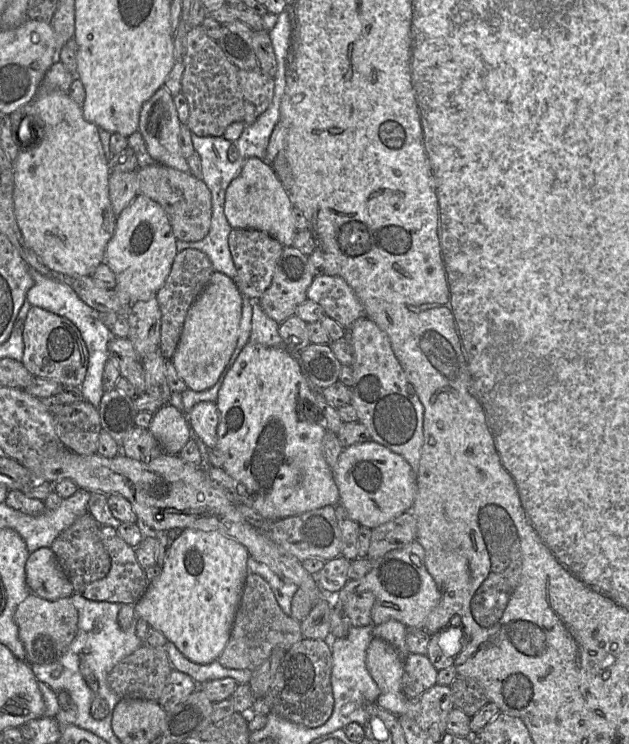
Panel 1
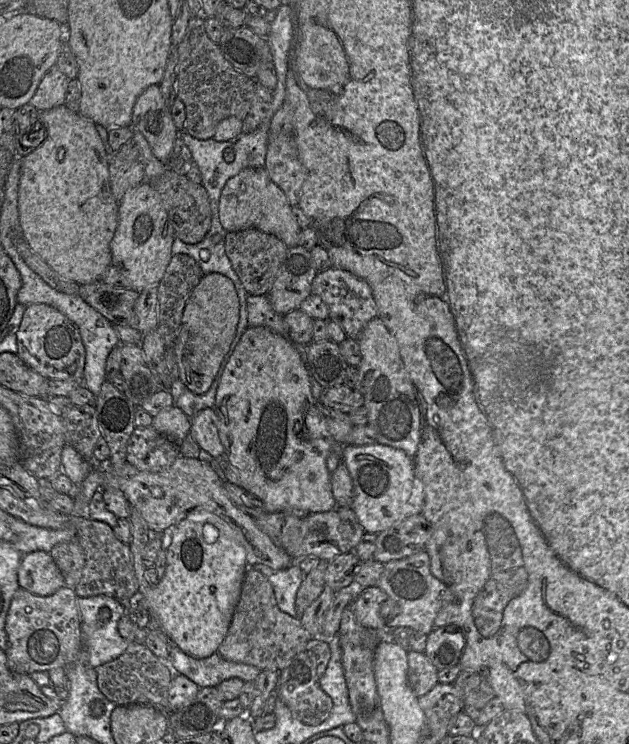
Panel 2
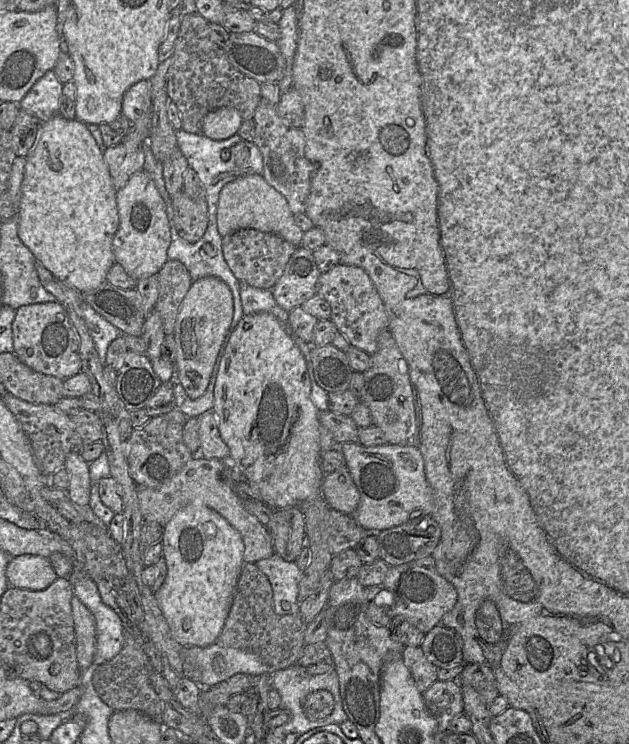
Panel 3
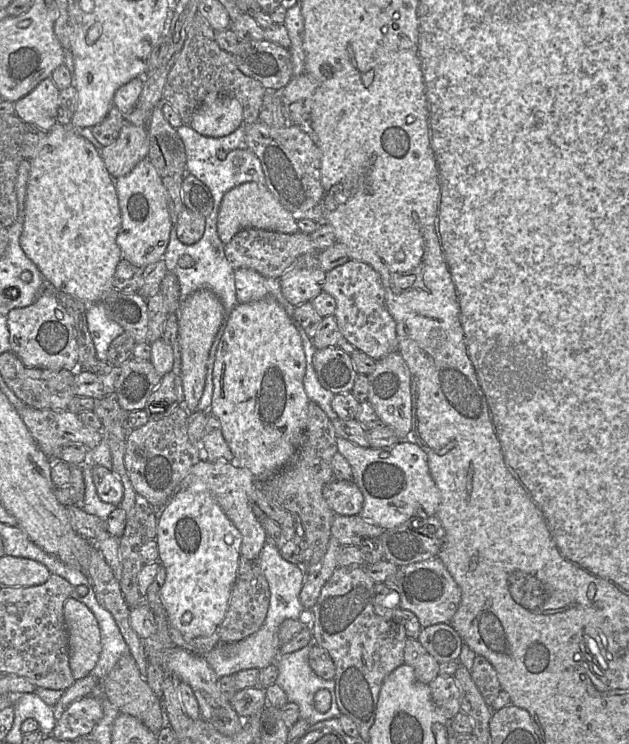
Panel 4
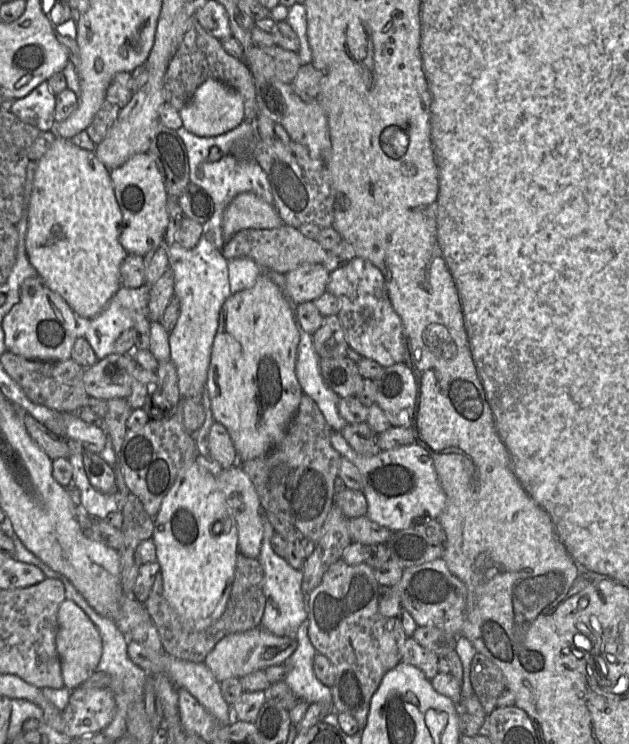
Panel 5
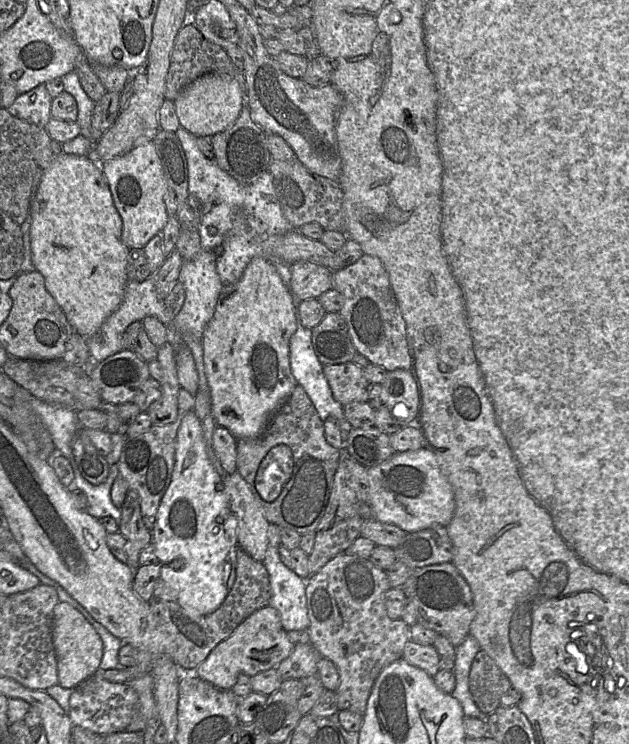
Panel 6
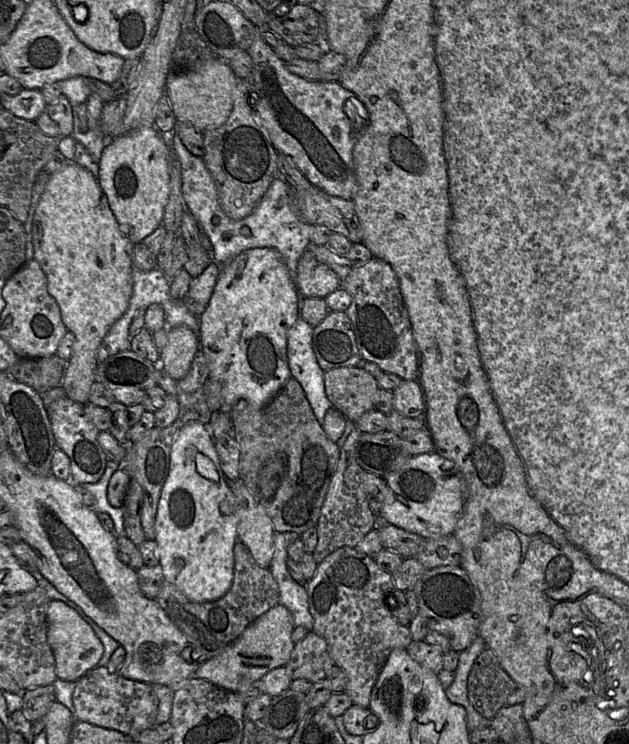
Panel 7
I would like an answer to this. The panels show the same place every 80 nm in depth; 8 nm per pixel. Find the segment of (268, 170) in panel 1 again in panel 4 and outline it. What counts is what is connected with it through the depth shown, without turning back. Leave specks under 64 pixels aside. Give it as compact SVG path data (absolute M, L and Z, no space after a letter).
M245 182L227 191L223 196L218 213L217 231L224 244L229 243L235 234L246 228L258 228L287 234L299 230L297 221L274 197L268 187L256 182Z

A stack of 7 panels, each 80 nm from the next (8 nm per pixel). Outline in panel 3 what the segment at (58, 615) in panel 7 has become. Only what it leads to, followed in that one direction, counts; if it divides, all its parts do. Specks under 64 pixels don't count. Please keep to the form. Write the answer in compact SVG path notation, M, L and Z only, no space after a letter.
M75 596L71 599L76 637L76 656L81 671L93 662L96 651L96 624L93 614Z

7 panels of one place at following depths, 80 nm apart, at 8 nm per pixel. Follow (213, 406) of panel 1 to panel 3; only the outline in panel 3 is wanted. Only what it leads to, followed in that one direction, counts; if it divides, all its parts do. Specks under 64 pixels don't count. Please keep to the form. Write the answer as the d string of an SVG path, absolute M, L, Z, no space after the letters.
M213 411L198 417L200 452L194 458L224 460L230 457L230 449L223 441L218 427L218 418Z

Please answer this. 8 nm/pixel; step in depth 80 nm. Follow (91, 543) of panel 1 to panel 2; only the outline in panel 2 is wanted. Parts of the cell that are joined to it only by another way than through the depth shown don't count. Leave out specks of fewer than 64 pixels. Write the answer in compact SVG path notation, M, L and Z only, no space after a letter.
M77 540L56 544L49 552L59 568L65 585L74 589L85 565L85 554Z

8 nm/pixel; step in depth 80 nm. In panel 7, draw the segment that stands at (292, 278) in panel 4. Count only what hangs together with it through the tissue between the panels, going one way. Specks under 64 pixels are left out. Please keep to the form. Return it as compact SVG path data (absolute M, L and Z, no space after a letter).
M305 250L297 265L297 288L305 297L325 298L340 287L340 278L311 251Z

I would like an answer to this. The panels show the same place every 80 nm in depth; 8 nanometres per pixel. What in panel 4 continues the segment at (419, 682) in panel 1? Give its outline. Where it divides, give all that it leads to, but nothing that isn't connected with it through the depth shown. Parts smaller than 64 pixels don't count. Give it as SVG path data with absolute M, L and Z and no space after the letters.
M407 638L405 641L404 663L412 666L418 680L425 684L430 684L439 675L440 663L417 639Z

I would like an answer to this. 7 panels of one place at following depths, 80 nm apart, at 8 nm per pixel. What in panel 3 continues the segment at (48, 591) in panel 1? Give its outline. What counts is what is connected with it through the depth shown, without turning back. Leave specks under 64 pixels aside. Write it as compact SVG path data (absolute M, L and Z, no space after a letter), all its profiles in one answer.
M23 554L10 558L6 577L10 587L41 591L48 588L58 576L49 558Z

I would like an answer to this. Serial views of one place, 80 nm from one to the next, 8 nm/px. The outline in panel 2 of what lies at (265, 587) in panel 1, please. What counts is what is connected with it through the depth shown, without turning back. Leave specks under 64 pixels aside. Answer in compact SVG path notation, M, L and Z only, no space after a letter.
M247 566L240 597L227 635L218 649L219 654L228 661L252 665L260 670L277 670L280 672L289 665L310 639L312 638L303 627L301 619L292 617L279 608L272 584L267 577L253 567Z

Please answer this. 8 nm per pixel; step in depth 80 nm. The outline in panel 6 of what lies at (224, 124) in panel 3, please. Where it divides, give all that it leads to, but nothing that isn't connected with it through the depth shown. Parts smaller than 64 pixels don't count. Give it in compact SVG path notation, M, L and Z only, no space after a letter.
M206 73L186 86L173 102L182 128L197 137L213 136L235 123L243 107L243 91L231 75Z

